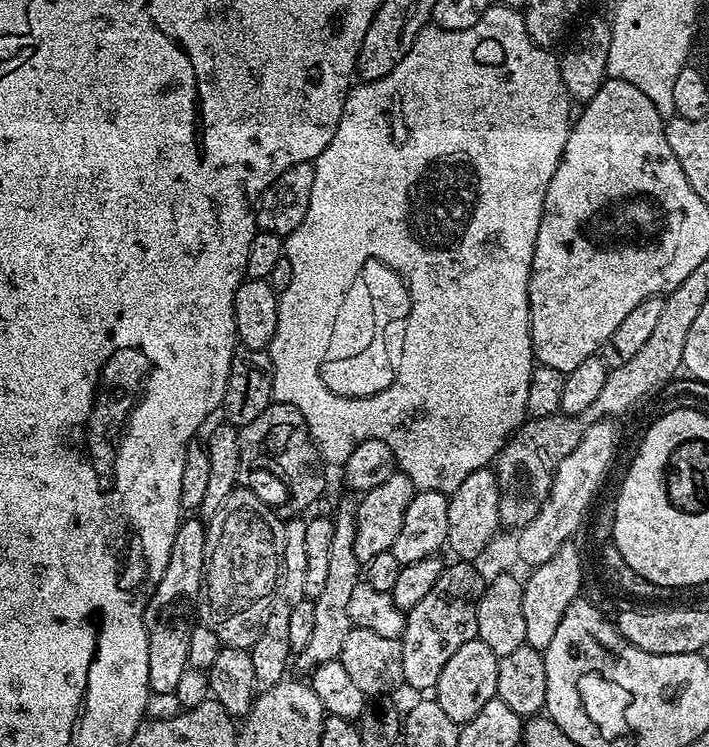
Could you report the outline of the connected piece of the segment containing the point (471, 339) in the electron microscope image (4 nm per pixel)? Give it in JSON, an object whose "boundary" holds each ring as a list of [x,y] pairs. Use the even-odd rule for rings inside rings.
{"boundary":[[[496,2],[486,10],[486,14],[482,14],[482,18],[478,18],[478,22],[474,22],[474,26],[470,26],[466,30],[445,32],[444,29],[435,26],[422,29],[414,46],[406,54],[406,58],[402,58],[402,62],[398,62],[398,66],[394,66],[394,70],[390,70],[390,74],[386,74],[386,78],[357,83],[349,91],[346,102],[342,106],[342,122],[338,122],[338,130],[334,130],[334,138],[330,138],[330,146],[326,146],[326,150],[322,150],[322,154],[314,161],[316,165],[314,190],[310,190],[310,207],[306,210],[306,218],[302,218],[302,226],[298,226],[298,230],[294,230],[286,238],[286,255],[290,260],[293,273],[290,286],[287,286],[284,292],[279,293],[278,330],[274,330],[272,343],[266,349],[272,358],[273,401],[278,404],[294,406],[294,410],[298,410],[302,414],[302,418],[306,418],[310,438],[325,465],[343,466],[346,458],[350,458],[350,450],[354,450],[354,446],[358,446],[358,442],[381,440],[386,442],[386,446],[390,446],[390,450],[394,450],[397,469],[408,475],[410,482],[414,482],[417,490],[422,492],[434,490],[435,492],[451,494],[454,490],[458,490],[458,486],[462,486],[462,482],[466,482],[466,478],[470,478],[470,474],[474,474],[474,470],[489,467],[495,461],[496,455],[503,450],[504,443],[511,440],[516,429],[525,423],[528,416],[526,393],[530,386],[530,374],[534,367],[532,323],[528,309],[530,266],[534,258],[534,242],[538,238],[538,222],[542,222],[542,206],[546,202],[546,186],[550,186],[550,178],[554,174],[554,170],[558,170],[562,150],[566,150],[568,129],[574,120],[574,112],[568,109],[570,97],[564,91],[560,65],[557,57],[551,56],[552,54],[549,49],[540,47],[530,38],[530,34],[526,30],[523,11],[507,8]]]}

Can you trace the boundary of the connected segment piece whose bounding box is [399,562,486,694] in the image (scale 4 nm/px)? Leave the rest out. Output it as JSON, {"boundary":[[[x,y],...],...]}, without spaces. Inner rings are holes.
{"boundary":[[[452,562],[434,582],[426,598],[418,602],[404,617],[404,635],[399,642],[402,646],[402,674],[407,687],[417,688],[420,694],[435,689],[446,662],[466,642],[477,639],[478,602],[486,587],[486,576],[476,569],[472,562]]]}

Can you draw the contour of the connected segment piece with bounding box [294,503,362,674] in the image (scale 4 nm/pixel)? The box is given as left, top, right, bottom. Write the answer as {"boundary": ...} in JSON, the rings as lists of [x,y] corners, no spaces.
{"boundary":[[[350,503],[335,509],[334,519],[334,539],[330,542],[330,559],[328,577],[318,598],[312,601],[314,606],[314,631],[310,637],[310,643],[306,645],[306,650],[298,653],[294,660],[294,668],[300,674],[311,674],[316,667],[327,660],[338,660],[342,654],[342,646],[346,639],[346,634],[350,634],[353,628],[350,622],[349,603],[350,593],[354,586],[362,582],[362,561],[354,554],[354,530],[356,529],[356,509]]]}

